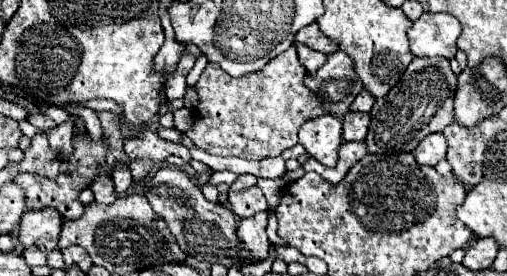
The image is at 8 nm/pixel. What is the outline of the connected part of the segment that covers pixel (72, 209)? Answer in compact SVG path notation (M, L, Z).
M98 111L96 113L98 119L100 119L100 125L102 125L102 135L104 135L104 141L94 141L88 131L84 135L74 135L72 143L74 143L74 153L68 157L68 161L62 161L60 163L60 173L54 177L54 179L44 179L44 177L36 177L36 175L30 175L30 173L20 173L16 175L16 183L26 191L26 207L28 209L44 209L44 207L54 207L62 213L64 219L78 219L84 215L84 205L80 203L78 195L82 189L90 187L92 181L100 175L100 169L102 173L106 175L112 175L114 171L114 165L116 163L126 163L132 171L132 181L142 181L146 179L152 169L154 169L154 161L150 159L130 159L126 153L124 153L124 143L122 143L122 117L116 115L116 113L108 113L108 111Z

